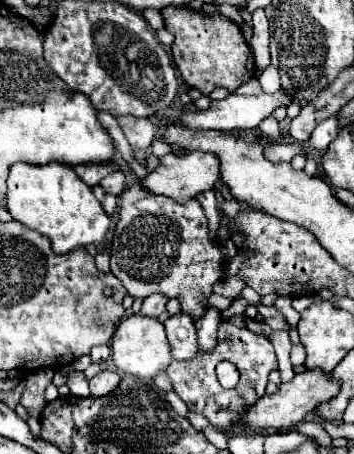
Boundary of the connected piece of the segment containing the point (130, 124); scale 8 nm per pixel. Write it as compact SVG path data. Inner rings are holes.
M116 116L118 126L122 128L126 140L134 150L146 150L154 140L154 126L148 118L136 116Z

